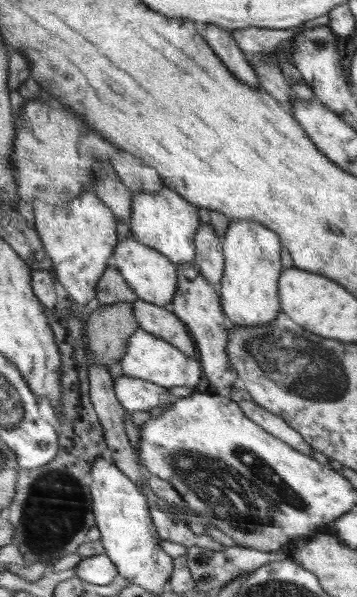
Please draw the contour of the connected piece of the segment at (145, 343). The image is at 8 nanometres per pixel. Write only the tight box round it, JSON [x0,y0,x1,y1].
[120,330,200,388]

